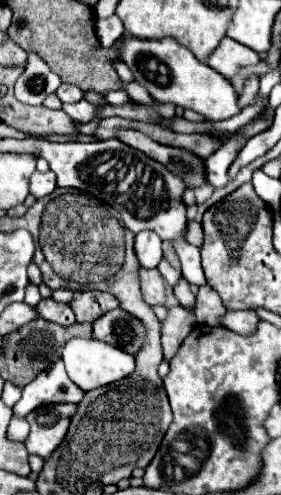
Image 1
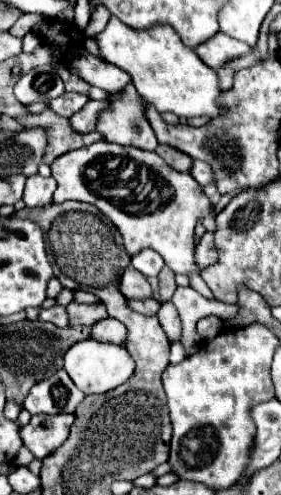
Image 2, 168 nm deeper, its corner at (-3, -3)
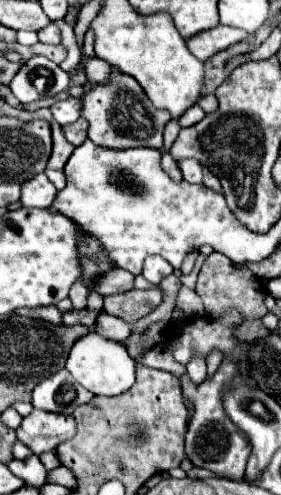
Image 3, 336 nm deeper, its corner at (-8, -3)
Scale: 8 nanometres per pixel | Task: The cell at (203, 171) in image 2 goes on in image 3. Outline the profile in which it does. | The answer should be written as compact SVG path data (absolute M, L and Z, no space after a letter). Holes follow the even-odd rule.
M180 159L178 167L182 171L184 181L188 183L202 183L202 165L196 159Z

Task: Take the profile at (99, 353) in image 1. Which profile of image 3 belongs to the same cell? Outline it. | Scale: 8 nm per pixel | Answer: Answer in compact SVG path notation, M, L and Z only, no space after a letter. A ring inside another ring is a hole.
M90 331L90 335L84 335L82 339L74 343L68 355L68 361L66 361L66 369L82 387L86 387L94 395L106 395L106 397L114 397L114 395L128 391L136 379L134 377L136 361L126 351L126 345L114 339L108 341L102 335L98 335L96 331Z

